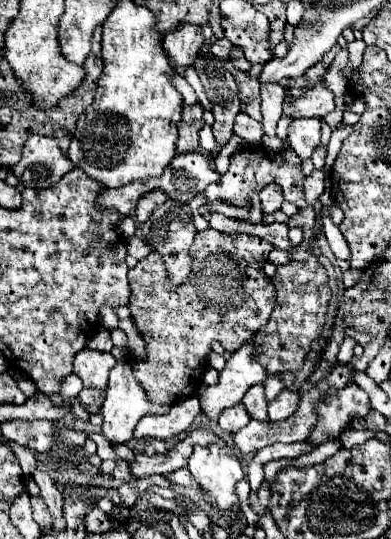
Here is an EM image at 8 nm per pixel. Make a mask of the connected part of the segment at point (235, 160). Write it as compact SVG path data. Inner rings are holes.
M286 148L284 152L278 154L268 154L266 152L254 150L242 150L230 156L230 168L224 176L220 176L218 184L210 184L206 188L206 196L210 200L224 200L232 206L248 206L250 204L250 193L254 189L262 190L266 184L276 182L282 192L284 198L292 204L296 204L298 208L306 208L308 202L304 198L304 190L302 190L302 182L304 182L304 174L300 168L300 158L294 156L294 152L290 148Z

